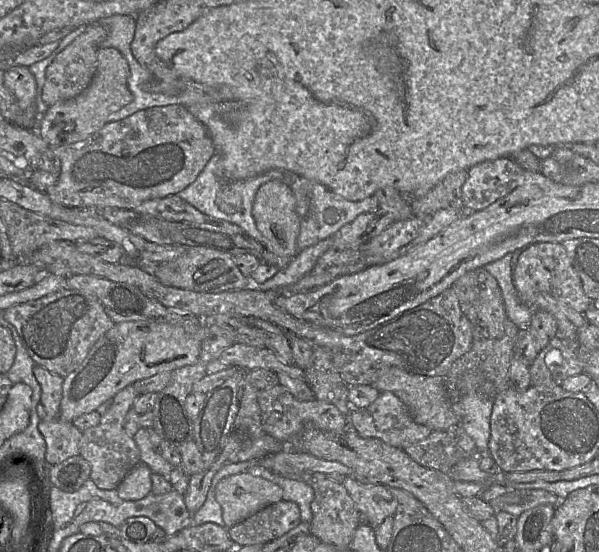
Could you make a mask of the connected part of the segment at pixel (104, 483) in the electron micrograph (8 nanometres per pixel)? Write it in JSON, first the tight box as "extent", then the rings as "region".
{"extent":[79,384,141,489],"region":[[[132,384],[126,386],[114,395],[111,406],[101,415],[99,424],[82,432],[79,454],[90,463],[90,479],[99,489],[117,489],[130,470],[141,462],[140,451],[134,439],[127,435],[123,428],[125,415],[132,408],[137,396]]]}

